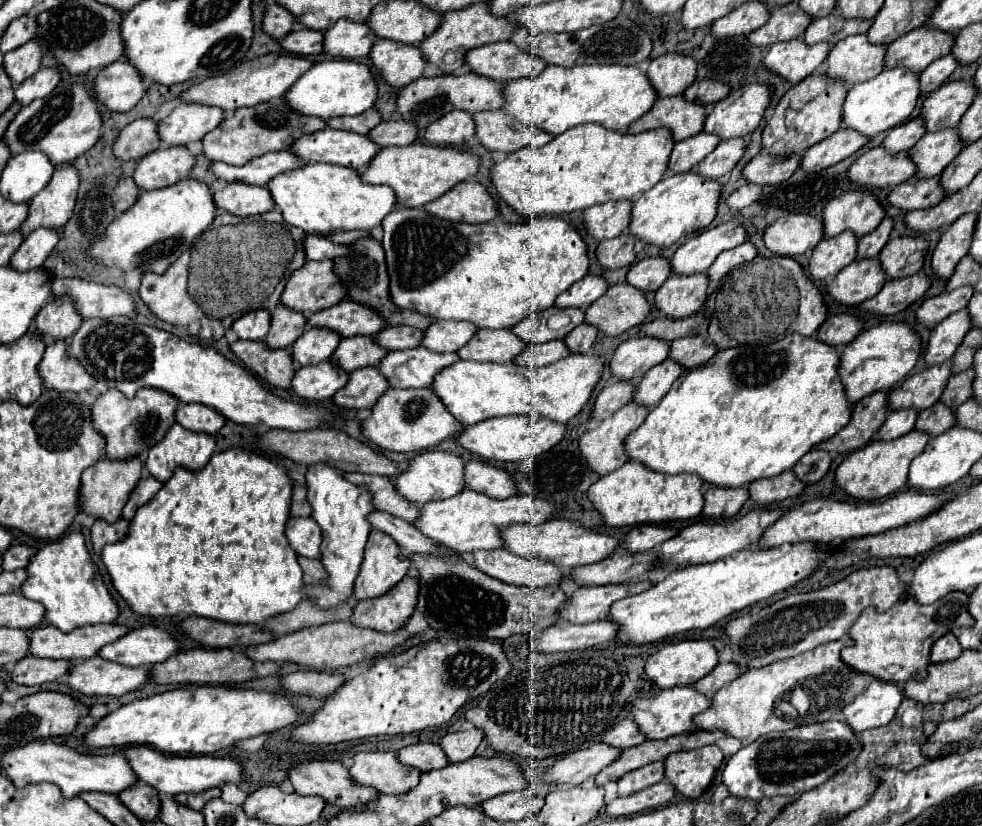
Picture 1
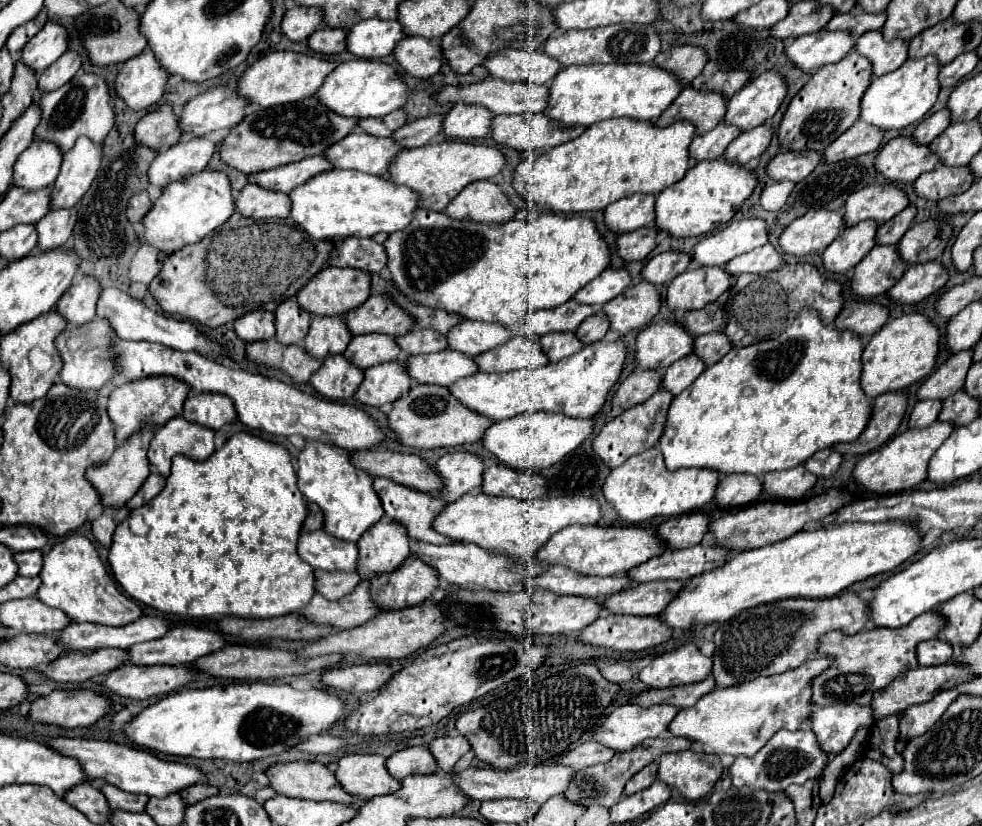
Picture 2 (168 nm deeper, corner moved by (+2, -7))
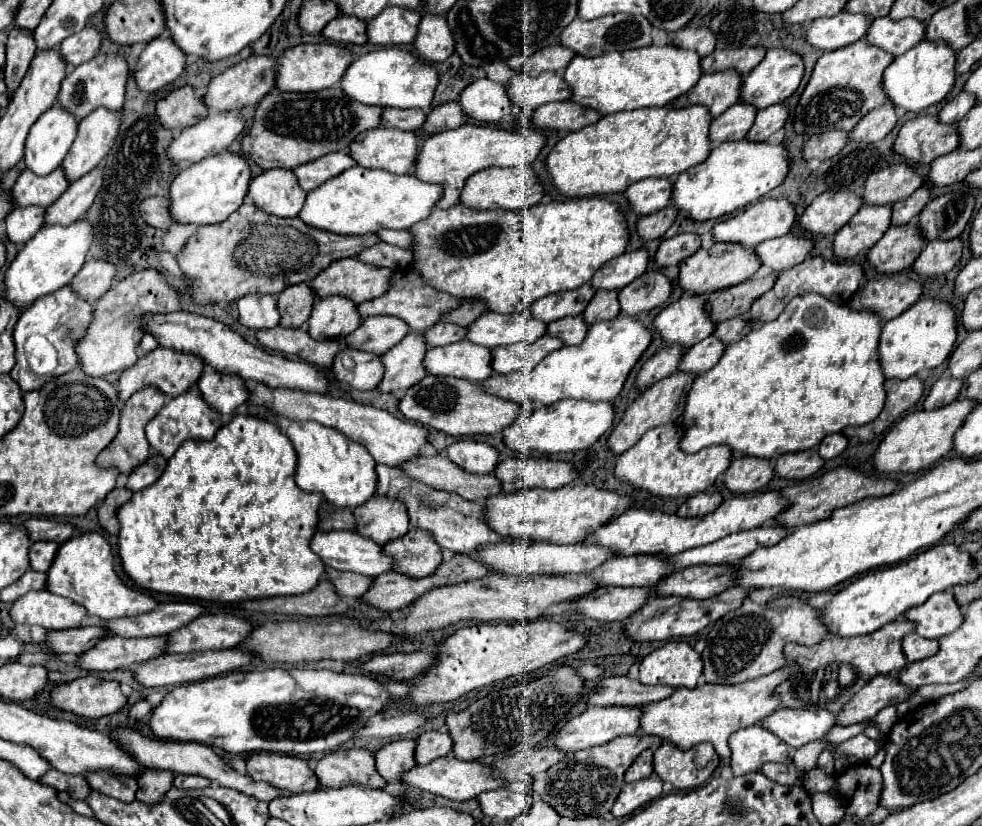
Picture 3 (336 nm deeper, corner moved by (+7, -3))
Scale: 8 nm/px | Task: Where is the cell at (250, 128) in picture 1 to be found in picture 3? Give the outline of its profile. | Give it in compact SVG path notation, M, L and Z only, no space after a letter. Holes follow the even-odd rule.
M330 87L316 93L270 93L258 103L252 127L242 137L240 145L242 145L242 153L264 171L292 169L312 159L318 159L326 153L348 151L350 141L358 133L380 125L380 115L382 115L382 107L366 107L362 103L354 103L352 99L346 99L346 95L342 95L340 87Z

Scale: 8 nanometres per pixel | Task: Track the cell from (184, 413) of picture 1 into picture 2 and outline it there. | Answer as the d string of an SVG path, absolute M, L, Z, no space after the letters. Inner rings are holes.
M191 393L185 401L183 417L217 431L223 425L231 423L237 415L235 415L235 405L231 403L231 399L227 399L227 395Z

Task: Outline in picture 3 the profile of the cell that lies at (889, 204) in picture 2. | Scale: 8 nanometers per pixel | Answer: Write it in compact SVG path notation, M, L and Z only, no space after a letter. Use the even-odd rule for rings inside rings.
M890 165L872 173L862 191L864 205L894 205L910 197L922 185L922 177L906 165Z

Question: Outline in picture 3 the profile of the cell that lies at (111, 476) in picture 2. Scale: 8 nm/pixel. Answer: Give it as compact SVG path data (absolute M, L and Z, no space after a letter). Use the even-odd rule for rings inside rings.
M152 387L148 391L138 391L138 395L132 395L126 401L126 407L122 409L122 417L120 417L120 431L114 437L114 441L98 455L96 463L98 467L114 467L120 471L120 475L128 475L132 473L136 467L140 467L148 457L150 457L150 445L144 437L144 427L148 421L152 421L158 413L158 409L166 403L166 397L162 397L160 391L154 391Z

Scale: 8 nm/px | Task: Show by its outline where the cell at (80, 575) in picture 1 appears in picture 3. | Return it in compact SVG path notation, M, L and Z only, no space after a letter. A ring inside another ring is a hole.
M80 533L64 541L62 547L58 547L56 557L46 575L46 589L50 593L78 603L88 611L88 615L98 615L104 621L142 615L158 605L156 599L152 599L148 593L122 583L122 579L114 571L112 547L98 533Z

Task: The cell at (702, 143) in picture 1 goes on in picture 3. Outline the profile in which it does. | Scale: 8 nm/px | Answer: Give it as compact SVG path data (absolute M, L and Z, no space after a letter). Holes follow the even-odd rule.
M742 103L732 105L728 111L724 111L720 117L712 119L708 139L716 147L724 141L738 141L744 139L746 131L754 123L754 107L742 107Z

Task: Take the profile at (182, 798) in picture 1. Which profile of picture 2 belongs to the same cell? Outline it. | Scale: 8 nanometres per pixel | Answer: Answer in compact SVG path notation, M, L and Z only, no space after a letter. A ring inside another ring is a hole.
M195 783L195 785L191 785L191 787L185 787L185 789L181 791L181 797L183 797L185 803L197 803L197 801L201 801L201 799L205 799L205 797L213 797L213 795L217 795L217 793L219 793L219 789L213 787L213 785Z

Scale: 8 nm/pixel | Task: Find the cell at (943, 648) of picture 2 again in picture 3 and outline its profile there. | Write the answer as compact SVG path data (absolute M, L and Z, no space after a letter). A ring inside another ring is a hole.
M910 633L902 641L902 649L904 649L904 655L906 655L908 663L914 663L914 661L920 661L920 659L936 655L938 647L940 647L938 641L920 637L918 633Z

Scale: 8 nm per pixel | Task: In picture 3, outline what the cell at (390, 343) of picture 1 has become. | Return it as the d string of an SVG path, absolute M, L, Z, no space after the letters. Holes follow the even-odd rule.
M436 323L430 329L424 331L424 339L428 347L438 347L438 345L450 345L456 341L462 341L466 335L464 327L452 325L452 323Z

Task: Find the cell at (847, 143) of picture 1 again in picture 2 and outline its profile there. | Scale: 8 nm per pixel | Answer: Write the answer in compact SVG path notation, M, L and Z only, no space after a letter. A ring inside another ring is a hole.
M857 121L849 131L845 131L841 137L837 137L823 151L823 159L827 163L835 163L835 161L859 157L863 153L877 151L881 141L883 141L883 131L879 131L877 127L871 127L867 123Z

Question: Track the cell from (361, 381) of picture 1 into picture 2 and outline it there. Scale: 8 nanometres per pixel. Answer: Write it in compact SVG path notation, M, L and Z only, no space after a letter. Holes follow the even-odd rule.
M403 359L379 363L365 371L365 379L355 393L355 399L363 405L381 407L403 397L411 389L411 383Z

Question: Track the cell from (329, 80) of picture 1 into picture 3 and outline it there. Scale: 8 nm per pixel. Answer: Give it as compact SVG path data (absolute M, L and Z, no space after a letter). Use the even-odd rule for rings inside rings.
M384 47L354 59L340 81L340 89L344 91L344 95L364 105L398 107L398 109L420 107L428 111L436 83L438 83L438 73L434 71L434 67L426 65L424 61L418 61L418 57L414 57L404 49Z

